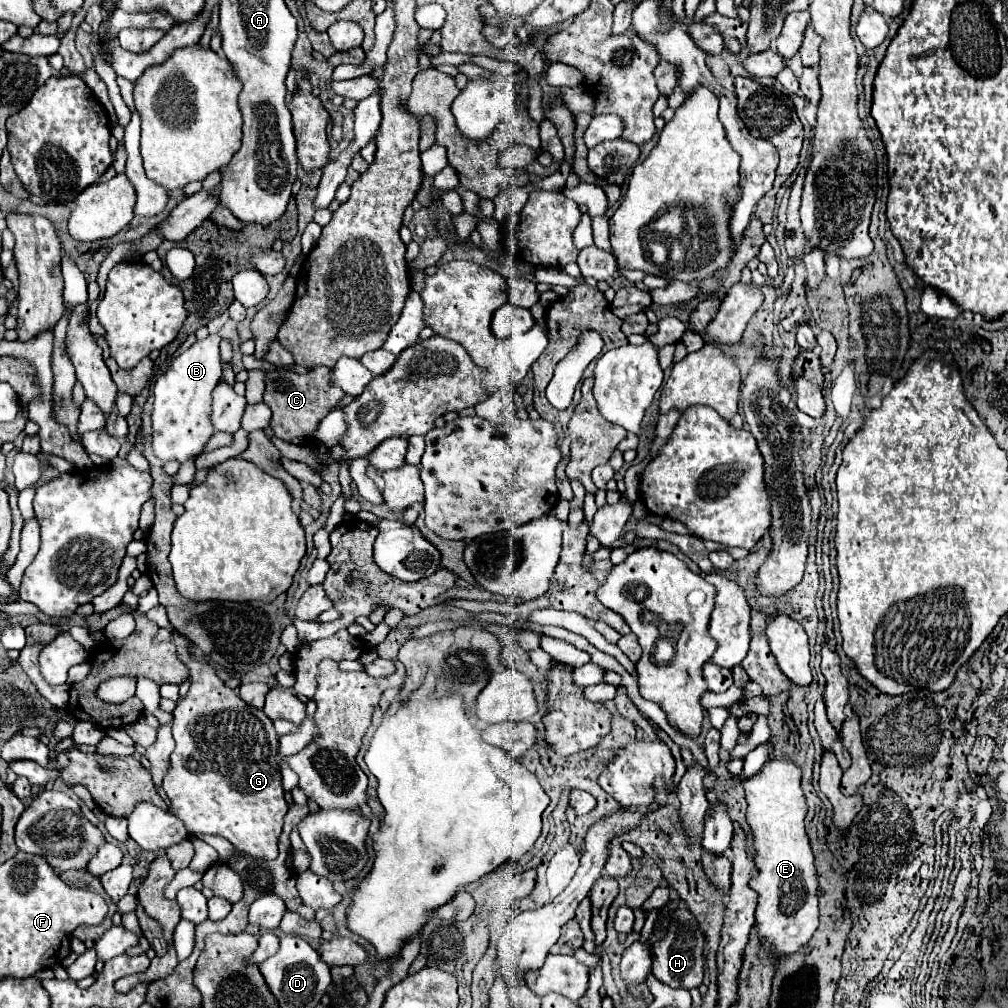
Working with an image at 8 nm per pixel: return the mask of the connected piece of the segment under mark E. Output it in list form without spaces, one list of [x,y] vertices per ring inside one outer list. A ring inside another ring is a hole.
[[[773,757],[763,765],[761,773],[745,781],[745,799],[749,803],[747,823],[755,837],[755,863],[759,867],[759,875],[749,881],[749,887],[759,893],[755,923],[763,947],[773,951],[777,959],[805,945],[819,925],[817,877],[813,851],[803,825],[807,805],[799,781],[799,767],[789,759],[777,761]]]

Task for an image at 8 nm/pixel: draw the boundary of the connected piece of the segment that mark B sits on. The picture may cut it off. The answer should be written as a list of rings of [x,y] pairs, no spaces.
[[[209,335],[203,341],[195,341],[185,353],[181,353],[169,369],[159,375],[155,389],[153,389],[153,433],[151,433],[151,447],[159,461],[177,461],[187,463],[189,459],[197,457],[207,441],[213,437],[213,423],[211,423],[211,403],[213,403],[213,389],[221,379],[221,357],[219,357],[219,335]]]

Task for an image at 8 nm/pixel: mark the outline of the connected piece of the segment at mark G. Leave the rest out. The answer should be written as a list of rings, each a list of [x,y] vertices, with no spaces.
[[[173,631],[177,655],[191,671],[191,689],[177,701],[173,711],[173,739],[175,751],[171,753],[171,769],[163,779],[163,789],[171,799],[173,813],[183,821],[189,835],[221,835],[235,845],[237,851],[247,853],[255,859],[275,859],[277,841],[283,827],[283,817],[289,811],[285,791],[281,787],[281,771],[277,763],[277,733],[273,721],[251,705],[245,705],[239,695],[225,687],[215,675],[215,669],[189,659],[189,641]]]

